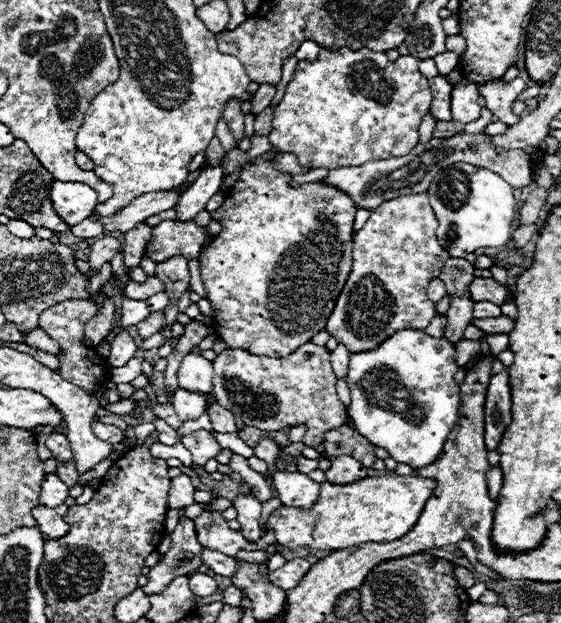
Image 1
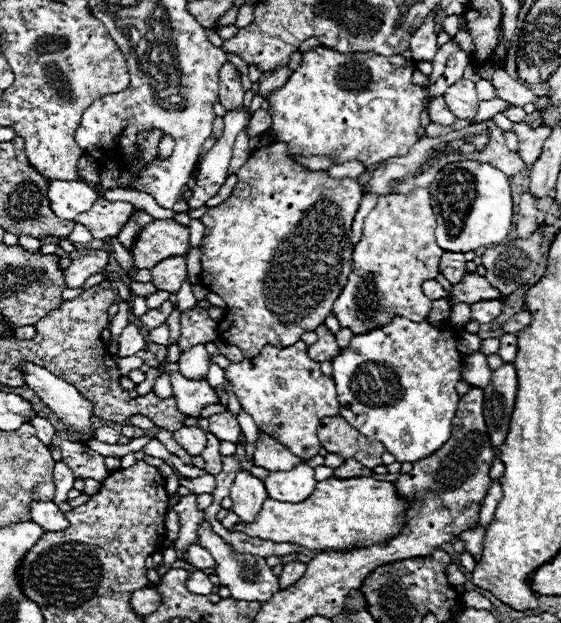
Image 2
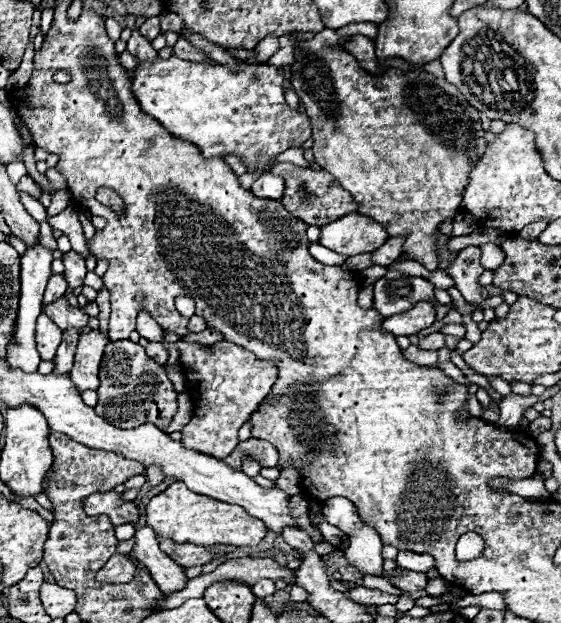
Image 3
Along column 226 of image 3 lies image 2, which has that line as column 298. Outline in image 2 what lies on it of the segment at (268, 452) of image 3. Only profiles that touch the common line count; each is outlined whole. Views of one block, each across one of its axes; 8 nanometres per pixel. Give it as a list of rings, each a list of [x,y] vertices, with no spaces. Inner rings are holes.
[[[260,432],[260,438],[256,442],[256,452],[254,452],[256,466],[262,466],[272,472],[286,472],[286,470],[292,470],[300,462],[302,460],[296,454],[292,454],[290,448],[286,448],[278,440]]]

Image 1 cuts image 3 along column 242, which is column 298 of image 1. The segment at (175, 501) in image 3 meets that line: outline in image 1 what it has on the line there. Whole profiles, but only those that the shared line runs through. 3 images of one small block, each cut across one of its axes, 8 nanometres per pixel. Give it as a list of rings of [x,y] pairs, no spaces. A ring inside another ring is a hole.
[[[368,476],[352,484],[330,484],[322,482],[320,484],[320,496],[314,508],[310,510],[300,510],[300,508],[290,508],[290,506],[280,506],[276,508],[270,518],[268,518],[268,528],[276,532],[278,544],[286,548],[296,548],[296,546],[310,546],[316,550],[342,550],[350,546],[358,546],[364,542],[390,542],[402,538],[412,526],[418,522],[418,516],[422,514],[424,504],[432,496],[436,488],[436,482],[430,478],[422,476]]]

